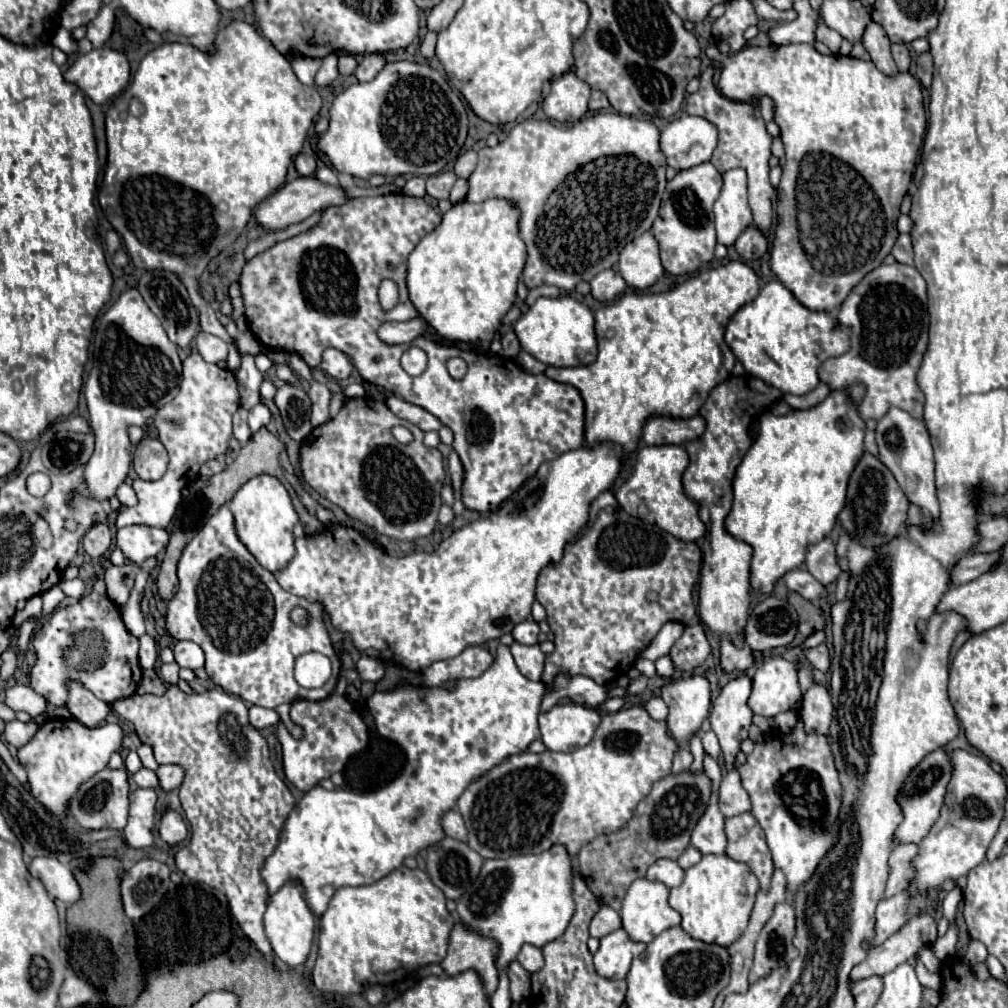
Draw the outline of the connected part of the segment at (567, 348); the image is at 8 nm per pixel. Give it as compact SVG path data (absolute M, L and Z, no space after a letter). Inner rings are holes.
M573 296L537 298L537 302L515 324L521 348L547 366L587 366L597 358L595 320L589 306Z

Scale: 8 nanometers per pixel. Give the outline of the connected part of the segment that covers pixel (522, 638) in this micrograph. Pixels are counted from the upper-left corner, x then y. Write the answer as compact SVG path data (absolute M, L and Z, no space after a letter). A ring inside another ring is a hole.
M523 620L523 622L519 622L519 624L513 628L513 638L515 638L517 642L537 644L537 636L539 636L539 626L537 626L537 622Z

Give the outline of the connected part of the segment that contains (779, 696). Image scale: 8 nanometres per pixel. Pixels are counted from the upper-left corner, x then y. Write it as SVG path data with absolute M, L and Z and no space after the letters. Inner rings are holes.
M769 656L753 676L753 692L747 704L755 714L775 716L793 710L801 698L797 664L783 656Z

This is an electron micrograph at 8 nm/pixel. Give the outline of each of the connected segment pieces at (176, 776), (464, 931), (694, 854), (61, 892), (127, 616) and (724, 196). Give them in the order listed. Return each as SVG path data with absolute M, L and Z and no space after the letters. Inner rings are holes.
M161 764L159 770L157 770L157 776L159 776L159 786L165 792L169 792L169 790L181 786L185 770L181 766L177 766L177 764Z
M457 920L451 930L447 956L441 962L441 966L449 976L473 968L481 976L485 990L491 996L499 982L497 952L499 942L495 938L485 938Z
M689 846L681 856L679 856L679 866L683 868L683 870L687 870L689 866L693 866L695 862L699 862L699 858L701 858L701 852L699 850L695 850L695 846Z
M33 858L29 872L39 878L51 898L59 898L65 904L79 900L79 884L71 874L67 864L61 864L57 858Z
M149 558L139 566L139 572L135 578L133 589L129 599L123 606L122 620L127 626L127 630L133 636L143 636L145 634L145 618L141 611L140 599L144 593L144 589L150 574L150 571L157 566L156 558Z
M733 168L723 174L723 188L713 212L717 240L725 246L731 246L753 222L751 208L747 204L747 174L743 168Z

